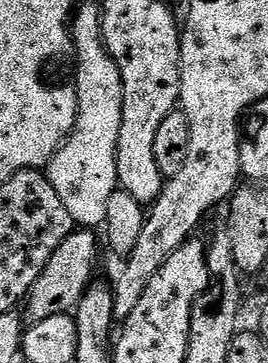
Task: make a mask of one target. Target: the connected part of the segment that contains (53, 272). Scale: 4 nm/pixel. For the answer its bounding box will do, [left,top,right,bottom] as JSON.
[24,228,98,323]

